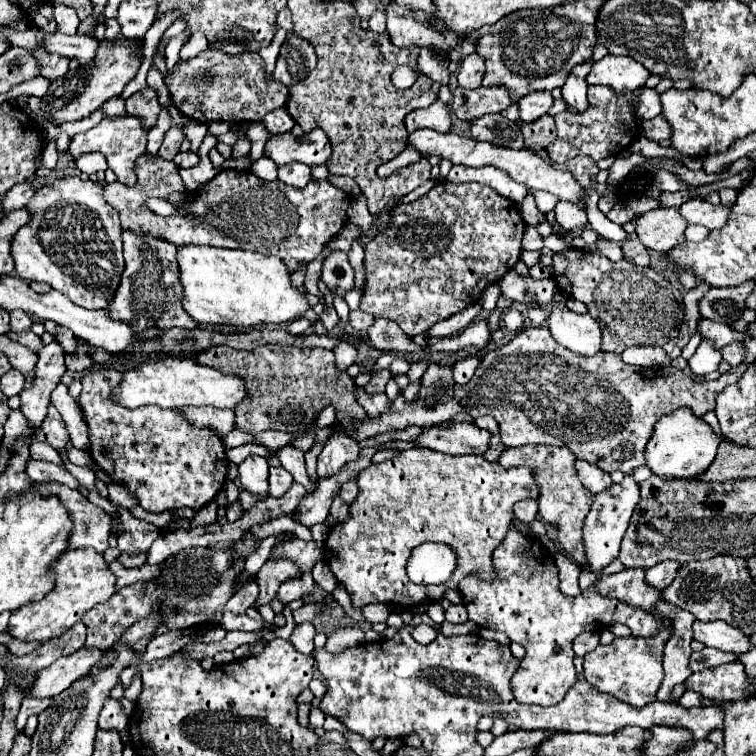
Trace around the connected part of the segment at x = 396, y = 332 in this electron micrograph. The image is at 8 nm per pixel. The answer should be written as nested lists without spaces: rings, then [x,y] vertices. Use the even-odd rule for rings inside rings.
[[[376,319],[374,325],[368,329],[368,335],[372,339],[372,345],[376,349],[384,349],[384,351],[394,349],[394,351],[402,351],[402,353],[422,353],[430,347],[430,345],[412,343],[412,339],[406,337],[402,333],[402,329],[390,319]]]

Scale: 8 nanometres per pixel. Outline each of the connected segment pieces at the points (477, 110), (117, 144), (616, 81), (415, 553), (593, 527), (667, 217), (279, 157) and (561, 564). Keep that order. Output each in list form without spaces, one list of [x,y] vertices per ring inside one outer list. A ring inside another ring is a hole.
[[[456,87],[452,93],[450,109],[462,121],[470,121],[488,113],[500,113],[512,103],[512,95],[506,87],[478,87],[478,89],[464,89]]]
[[[134,115],[104,117],[100,121],[100,125],[92,127],[86,133],[76,135],[70,141],[70,155],[80,157],[80,155],[90,153],[90,151],[100,151],[106,157],[108,167],[116,173],[118,181],[130,187],[136,183],[136,159],[146,153],[146,135],[148,135],[148,129],[144,129],[140,117],[134,117]]]
[[[606,55],[592,65],[586,81],[590,85],[610,85],[616,91],[632,91],[644,87],[648,77],[650,71],[646,71],[646,67],[642,67],[642,63],[634,61],[632,57]]]
[[[422,543],[412,549],[408,577],[416,585],[442,585],[456,571],[458,555],[446,543]]]
[[[624,475],[622,483],[612,485],[610,489],[596,495],[592,509],[590,509],[590,513],[586,515],[586,521],[584,521],[584,543],[586,543],[586,557],[588,557],[588,563],[590,563],[590,569],[600,571],[614,557],[618,557],[622,537],[626,533],[630,515],[632,515],[634,507],[638,505],[638,501],[640,501],[640,485],[634,481],[632,475]]]
[[[654,209],[636,219],[638,239],[654,251],[666,253],[670,247],[682,243],[688,223],[676,213],[676,209]]]
[[[312,129],[302,137],[294,137],[292,133],[272,135],[266,143],[264,153],[272,157],[274,163],[284,165],[290,161],[300,161],[306,165],[324,165],[332,155],[332,141],[322,129]]]
[[[562,553],[554,555],[554,563],[560,571],[560,591],[564,591],[564,595],[580,595],[582,591],[578,587],[578,575],[580,575],[578,563],[574,563]]]

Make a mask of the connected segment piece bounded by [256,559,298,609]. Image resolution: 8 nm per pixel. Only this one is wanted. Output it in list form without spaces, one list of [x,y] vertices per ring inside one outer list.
[[[268,559],[262,569],[256,573],[256,583],[260,585],[260,595],[256,599],[256,609],[270,605],[276,599],[278,587],[282,581],[298,577],[298,571],[294,571],[294,563],[288,563],[284,559]]]

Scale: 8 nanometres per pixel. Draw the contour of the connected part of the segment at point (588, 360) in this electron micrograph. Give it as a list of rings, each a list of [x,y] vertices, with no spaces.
[[[524,327],[508,345],[490,351],[484,361],[480,363],[476,375],[470,379],[468,385],[458,385],[456,395],[450,403],[438,405],[438,407],[426,407],[422,401],[406,403],[402,395],[392,403],[392,409],[388,415],[382,415],[378,419],[364,421],[358,431],[356,439],[374,437],[378,433],[390,431],[390,429],[404,429],[406,425],[438,425],[448,421],[456,413],[468,413],[472,417],[478,415],[492,415],[500,425],[500,437],[506,447],[520,447],[530,443],[546,443],[546,445],[560,445],[568,447],[576,457],[586,459],[588,463],[600,467],[606,473],[622,471],[632,473],[636,467],[646,463],[644,447],[652,435],[654,423],[678,409],[678,407],[690,407],[698,417],[702,417],[706,411],[712,411],[716,407],[716,395],[730,383],[738,381],[744,371],[748,369],[744,363],[738,365],[738,373],[724,373],[716,381],[696,383],[683,371],[671,365],[662,368],[642,368],[624,363],[618,359],[616,353],[598,353],[594,357],[582,357],[554,341],[548,327]]]

